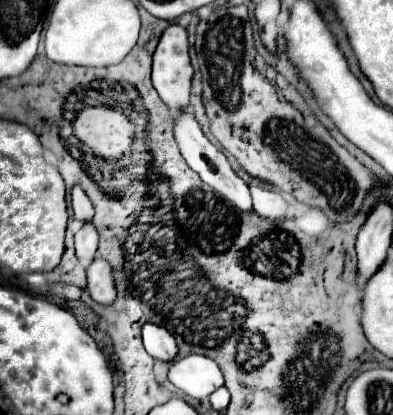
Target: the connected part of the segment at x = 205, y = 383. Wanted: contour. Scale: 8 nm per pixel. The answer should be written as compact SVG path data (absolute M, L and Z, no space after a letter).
M189 355L173 361L169 369L169 381L185 395L195 399L207 399L215 389L223 387L223 375L217 363L203 355Z

